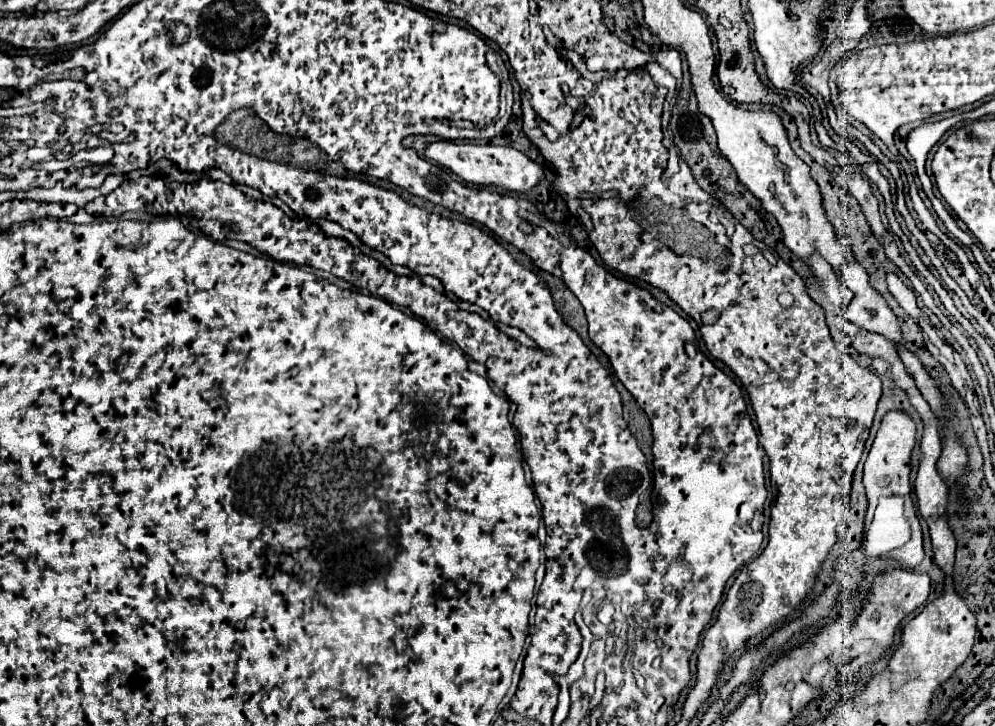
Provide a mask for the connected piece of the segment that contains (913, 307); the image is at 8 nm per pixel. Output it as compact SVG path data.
M887 273L887 285L889 285L889 291L891 295L897 299L897 303L921 325L929 325L929 317L917 307L917 301L915 301L915 293L895 275L895 273Z

